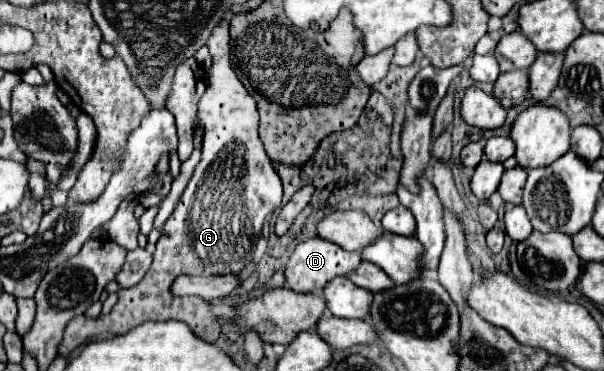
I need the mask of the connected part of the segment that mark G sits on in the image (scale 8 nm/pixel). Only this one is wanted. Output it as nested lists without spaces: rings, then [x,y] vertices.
[[[226,17],[220,21],[216,31],[212,31],[206,45],[212,55],[212,67],[206,71],[208,87],[198,103],[198,117],[204,125],[202,159],[162,229],[152,267],[136,287],[118,291],[118,303],[108,315],[100,315],[96,321],[88,321],[86,315],[72,319],[64,329],[64,339],[58,347],[60,355],[76,353],[86,339],[98,333],[122,335],[146,321],[176,319],[188,323],[192,333],[206,343],[218,339],[220,325],[216,325],[216,319],[210,315],[210,303],[198,297],[176,297],[170,293],[170,285],[182,273],[234,273],[252,263],[262,223],[266,215],[282,203],[282,183],[262,147],[262,141],[258,139],[256,101],[230,67],[230,35]]]

